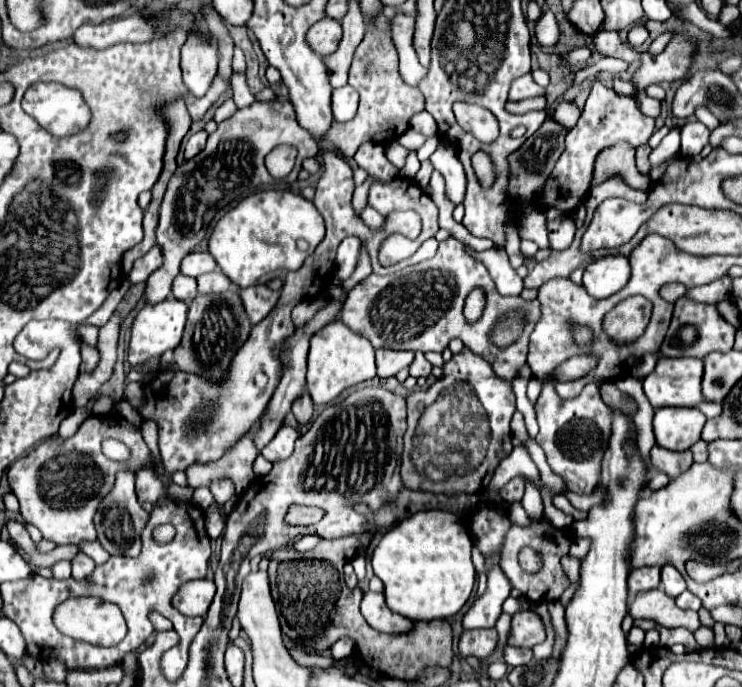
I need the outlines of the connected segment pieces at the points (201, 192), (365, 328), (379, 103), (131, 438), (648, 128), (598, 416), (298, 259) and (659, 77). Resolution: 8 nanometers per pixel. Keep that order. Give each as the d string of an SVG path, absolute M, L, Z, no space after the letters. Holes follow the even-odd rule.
M276 98L272 102L256 102L248 108L236 110L232 118L220 122L216 132L208 136L208 142L198 156L178 166L174 178L168 182L168 190L162 200L160 222L156 228L156 242L162 248L164 262L146 280L146 304L156 304L170 298L172 280L180 274L182 258L204 240L208 226L218 210L222 210L228 202L246 196L250 188L256 190L258 186L272 184L272 176L264 166L264 158L272 148L280 144L290 144L298 150L294 168L286 179L287 183L293 183L298 179L302 160L314 158L318 154L318 144L307 130L298 126L292 104L288 100Z
M456 238L440 242L440 248L434 258L404 268L390 276L378 276L370 274L360 284L356 284L342 306L340 320L356 334L368 338L374 348L390 348L390 350L412 350L412 352L442 352L452 338L460 338L464 346L468 346L474 354L484 356L494 372L512 382L518 368L526 362L528 354L528 336L534 330L534 322L538 322L540 306L538 300L524 302L520 296L500 296L492 284L492 278L486 270L486 266L474 258L470 258L464 252L464 244ZM482 288L486 294L486 306L474 324L470 324L464 318L464 300L474 290ZM518 310L526 316L524 330L520 338L506 346L498 348L490 342L490 334L494 330L494 324L504 314L510 314Z
M380 18L366 32L364 40L354 52L348 84L360 94L358 114L344 124L332 122L330 130L324 134L324 138L332 144L334 152L344 158L352 158L364 142L390 144L398 140L410 128L410 118L424 110L422 92L418 88L406 86L398 74L398 52L390 38L390 26Z
M110 412L102 416L90 416L70 438L52 436L36 446L32 452L16 460L8 468L8 484L20 502L22 518L34 524L46 540L54 544L74 544L94 542L94 514L106 494L114 488L118 470L138 472L148 468L152 454L142 438L142 430L132 426L126 418ZM106 438L122 440L130 450L132 458L128 462L114 462L102 454L102 442Z
M596 82L586 100L578 124L574 126L574 130L566 134L566 150L562 152L544 186L536 192L536 202L544 208L558 208L564 216L570 216L590 192L596 156L604 148L610 148L618 142L628 142L634 148L638 148L648 142L652 132L654 132L654 118L644 116L638 110L638 104L634 102L632 96L620 96L614 90Z
M542 384L542 394L536 402L536 416L540 432L536 442L546 452L552 472L556 472L568 490L576 494L592 494L598 484L598 470L610 438L612 410L600 398L598 384L588 384L588 394L572 400L562 400L552 384Z
M262 190L244 198L216 224L208 250L220 270L198 276L200 294L222 294L232 282L240 288L266 284L290 270L298 270L324 238L324 218L310 200L292 191ZM298 240L303 240L298 244ZM232 280L232 282L230 282Z
M674 36L662 54L658 56L644 54L642 66L634 74L636 88L644 90L656 82L664 82L664 80L672 82L684 78L692 60L692 52L694 52L694 44L688 38Z

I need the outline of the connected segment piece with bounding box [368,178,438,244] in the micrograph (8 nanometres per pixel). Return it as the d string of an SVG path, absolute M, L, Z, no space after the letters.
M394 178L390 182L374 182L370 186L368 204L378 210L382 216L388 216L396 210L414 210L422 218L422 234L418 244L438 232L438 210L436 204L428 198L424 190L416 186L414 180Z

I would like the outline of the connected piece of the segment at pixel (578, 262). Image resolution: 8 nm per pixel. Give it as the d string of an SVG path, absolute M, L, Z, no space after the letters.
M586 225L577 229L576 238L570 244L570 248L566 248L562 252L552 250L552 254L546 260L538 262L534 266L534 270L528 272L528 276L524 278L524 288L540 288L540 284L544 284L552 278L568 278L576 268L582 268L588 262L596 260L598 254L580 254L580 250L578 250L585 230Z

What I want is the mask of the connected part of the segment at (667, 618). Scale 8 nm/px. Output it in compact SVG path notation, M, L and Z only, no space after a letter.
M660 588L636 594L634 602L630 604L628 614L634 620L640 620L640 618L654 620L658 626L664 626L664 628L680 628L682 626L682 628L694 632L700 626L696 612L678 608L674 604L674 600L670 596L666 596L666 592Z

